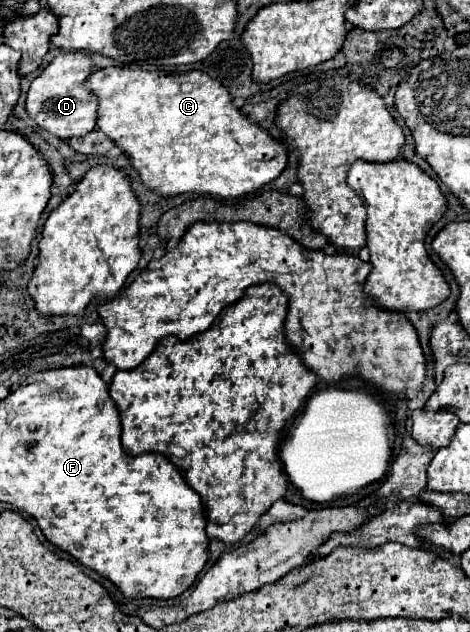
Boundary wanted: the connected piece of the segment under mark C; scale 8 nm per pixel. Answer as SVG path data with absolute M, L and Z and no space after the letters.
M111 66L93 71L87 77L85 87L93 91L99 101L95 129L105 133L119 149L125 151L131 167L139 173L141 183L161 197L173 197L179 193L203 193L221 199L243 197L273 181L287 163L285 147L255 123L249 123L233 107L229 91L203 71L165 73Z

